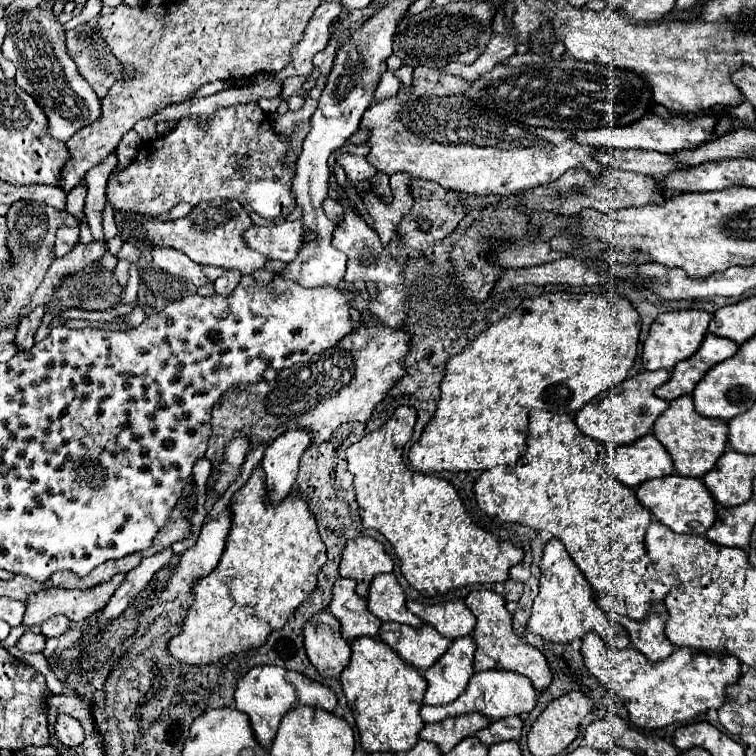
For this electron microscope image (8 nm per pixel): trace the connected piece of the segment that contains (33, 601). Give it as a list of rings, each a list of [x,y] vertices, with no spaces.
[[[115,574],[111,580],[89,590],[49,588],[45,592],[31,594],[23,624],[35,626],[55,614],[65,614],[73,622],[83,622],[91,614],[101,610],[103,604],[107,604],[107,600],[115,594],[115,590],[121,586],[123,580],[125,574]]]

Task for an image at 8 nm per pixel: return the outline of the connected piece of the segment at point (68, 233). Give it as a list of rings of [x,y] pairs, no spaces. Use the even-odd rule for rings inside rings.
[[[59,228],[57,240],[55,240],[55,254],[61,258],[67,252],[73,250],[73,246],[79,242],[79,228]]]

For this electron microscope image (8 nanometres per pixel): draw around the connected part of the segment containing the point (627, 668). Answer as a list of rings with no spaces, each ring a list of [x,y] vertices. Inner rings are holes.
[[[595,632],[583,636],[581,654],[589,672],[621,698],[629,710],[629,720],[639,728],[663,728],[673,722],[693,720],[709,708],[721,708],[727,702],[727,686],[735,684],[741,676],[741,662],[729,654],[719,658],[679,648],[667,660],[651,662],[635,648],[615,650],[603,644]]]

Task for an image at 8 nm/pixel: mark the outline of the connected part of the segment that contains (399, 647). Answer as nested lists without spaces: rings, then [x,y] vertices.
[[[387,622],[379,630],[379,638],[395,648],[401,660],[417,670],[427,670],[429,666],[433,666],[451,646],[451,640],[441,636],[429,624],[413,628],[407,624]]]

